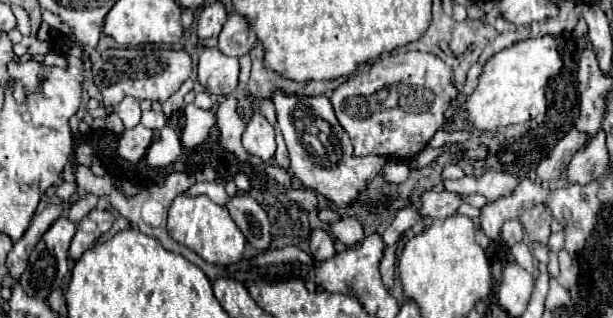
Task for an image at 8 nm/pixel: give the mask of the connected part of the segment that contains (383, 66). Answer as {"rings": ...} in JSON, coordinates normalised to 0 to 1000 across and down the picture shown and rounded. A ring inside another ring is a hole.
{"rings":[[[664,145],[625,167],[599,226],[566,245],[540,302],[546,365],[573,428],[579,491],[677,491],[723,396],[726,346],[746,308],[739,220],[710,170],[664,157]]]}

